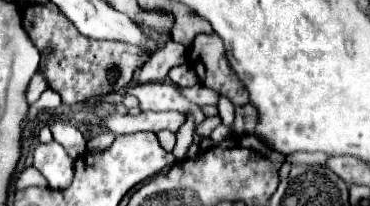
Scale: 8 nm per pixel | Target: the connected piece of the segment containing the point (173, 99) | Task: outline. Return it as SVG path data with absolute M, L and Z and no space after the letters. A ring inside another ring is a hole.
M173 83L133 85L129 93L139 99L141 111L179 111L183 115L191 115L194 123L201 123L205 119L201 107L183 97L179 87Z

